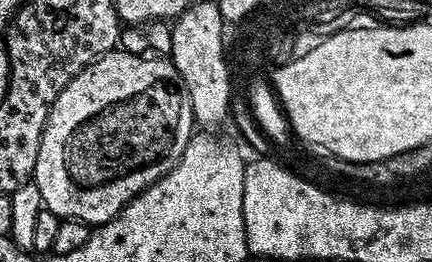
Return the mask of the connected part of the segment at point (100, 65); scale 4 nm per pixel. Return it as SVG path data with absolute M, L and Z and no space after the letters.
M115 48L102 54L91 64L80 71L73 80L56 96L56 104L48 112L46 127L40 140L40 152L36 152L36 168L32 181L36 188L40 188L43 207L55 214L55 219L71 218L86 222L92 228L97 228L112 220L124 207L132 201L140 192L144 192L156 180L160 180L172 169L172 167L182 158L182 153L186 145L190 143L192 135L195 133L196 123L190 97L186 91L186 85L182 83L182 78L178 75L178 69L166 56L143 56L140 54L129 54L128 51Z

